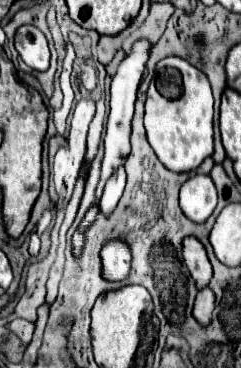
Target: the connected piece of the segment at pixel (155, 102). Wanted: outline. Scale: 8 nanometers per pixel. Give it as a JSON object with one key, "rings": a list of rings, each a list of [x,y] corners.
{"rings":[[[169,56],[157,62],[155,78],[149,84],[145,100],[145,130],[153,152],[165,168],[173,172],[195,170],[207,156],[213,154],[213,94],[207,76],[183,58]]]}

